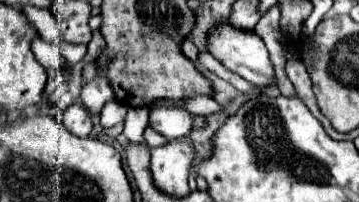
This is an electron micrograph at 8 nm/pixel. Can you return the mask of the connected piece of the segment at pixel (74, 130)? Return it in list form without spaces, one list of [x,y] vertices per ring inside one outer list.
[[[71,104],[63,112],[61,122],[65,124],[65,128],[69,128],[71,134],[81,136],[81,138],[89,136],[91,130],[93,130],[93,118],[91,118],[91,114],[81,104]]]

